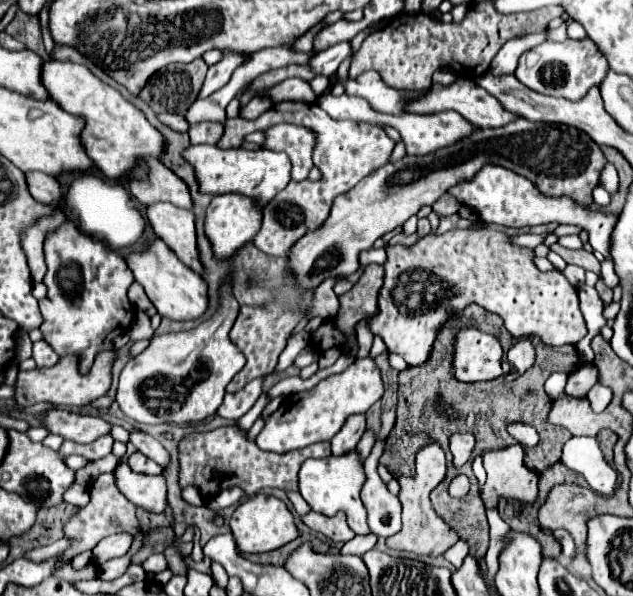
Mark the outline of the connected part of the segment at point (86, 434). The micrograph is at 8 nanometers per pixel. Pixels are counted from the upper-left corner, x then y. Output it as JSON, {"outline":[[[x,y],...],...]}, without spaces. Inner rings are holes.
{"outline":[[[64,409],[48,411],[46,427],[50,429],[50,433],[58,433],[76,443],[92,443],[102,435],[110,435],[112,429],[112,425],[106,423],[102,417],[70,413]]]}

